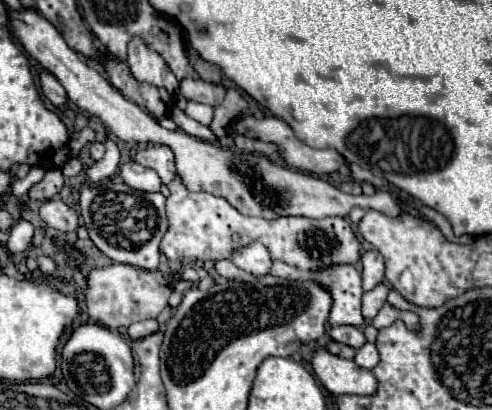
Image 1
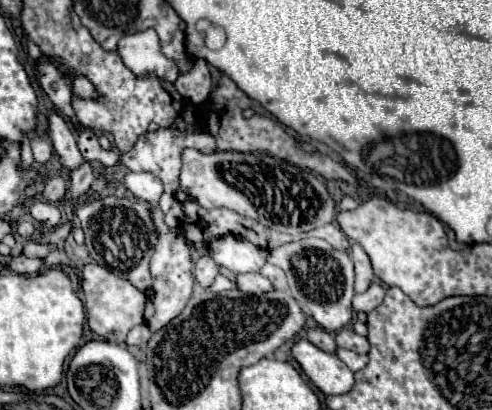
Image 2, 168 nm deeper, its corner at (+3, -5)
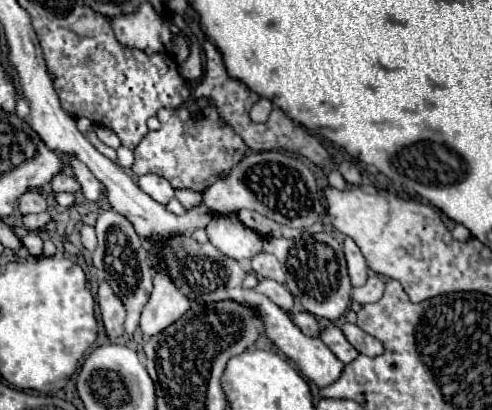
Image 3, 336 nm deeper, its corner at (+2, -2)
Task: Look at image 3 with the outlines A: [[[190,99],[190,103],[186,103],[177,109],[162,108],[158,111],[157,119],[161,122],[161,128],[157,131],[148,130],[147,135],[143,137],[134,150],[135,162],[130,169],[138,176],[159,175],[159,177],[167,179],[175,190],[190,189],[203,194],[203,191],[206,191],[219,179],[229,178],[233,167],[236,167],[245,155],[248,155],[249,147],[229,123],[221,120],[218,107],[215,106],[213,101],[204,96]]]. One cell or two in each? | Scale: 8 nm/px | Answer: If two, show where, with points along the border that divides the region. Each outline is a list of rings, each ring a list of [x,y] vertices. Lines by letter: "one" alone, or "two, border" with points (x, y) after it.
A: one

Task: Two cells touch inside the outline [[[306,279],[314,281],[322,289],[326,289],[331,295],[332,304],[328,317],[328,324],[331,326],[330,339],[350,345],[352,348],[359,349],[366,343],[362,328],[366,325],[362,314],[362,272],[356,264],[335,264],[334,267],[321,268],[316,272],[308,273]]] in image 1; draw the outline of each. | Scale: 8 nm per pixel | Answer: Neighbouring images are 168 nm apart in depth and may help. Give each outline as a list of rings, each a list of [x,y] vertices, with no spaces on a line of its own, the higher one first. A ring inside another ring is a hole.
[[[335,264],[308,273],[306,279],[314,281],[331,295],[330,326],[351,325],[362,329],[366,325],[362,314],[362,272],[358,265]]]
[[[334,325],[331,326],[330,339],[350,345],[352,348],[359,349],[366,343],[365,335],[363,335],[362,329],[358,327],[352,327],[351,325]]]

